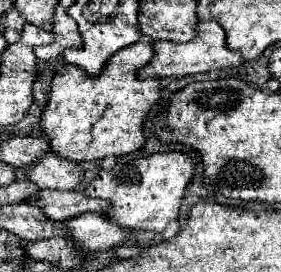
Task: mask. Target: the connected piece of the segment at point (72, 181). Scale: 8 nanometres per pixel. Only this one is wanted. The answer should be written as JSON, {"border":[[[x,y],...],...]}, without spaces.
{"border":[[[46,153],[38,163],[34,163],[26,177],[38,185],[38,189],[74,189],[84,173],[78,163]]]}

